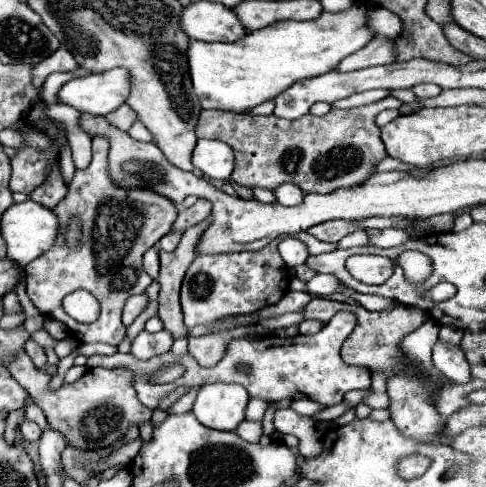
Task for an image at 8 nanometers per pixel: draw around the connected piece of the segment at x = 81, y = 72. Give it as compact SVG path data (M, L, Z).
M78 68L78 70L74 70L74 72L56 72L56 74L50 74L50 76L46 78L44 86L42 86L40 100L42 100L44 104L58 104L58 102L60 102L60 100L58 100L60 88L62 88L68 80L80 78L80 76L88 76L88 74L92 74L92 72L88 72L86 68Z

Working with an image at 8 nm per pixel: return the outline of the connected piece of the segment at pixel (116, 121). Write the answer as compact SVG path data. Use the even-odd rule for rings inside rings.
M122 104L118 110L110 112L110 114L106 116L106 120L108 120L112 126L116 126L116 128L128 132L130 126L134 124L134 120L136 120L136 112L134 112L128 104Z

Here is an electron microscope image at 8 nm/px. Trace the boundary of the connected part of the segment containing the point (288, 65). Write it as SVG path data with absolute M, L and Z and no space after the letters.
M356 2L344 12L322 12L316 20L308 22L276 22L228 44L190 40L190 78L202 108L244 112L246 108L274 100L300 80L332 72L340 60L364 48L372 38L374 32L368 28L366 6Z

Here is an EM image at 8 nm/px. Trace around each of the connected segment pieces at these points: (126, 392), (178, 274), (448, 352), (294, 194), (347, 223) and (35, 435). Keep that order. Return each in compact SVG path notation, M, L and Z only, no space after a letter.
M20 352L20 356L16 356L12 364L8 364L8 370L44 410L52 430L58 430L66 438L66 446L72 444L72 448L88 450L108 448L120 438L124 438L130 426L140 426L140 422L144 424L152 418L150 408L146 408L144 404L140 408L140 400L134 390L134 374L128 370L90 368L80 380L60 386L58 390L48 388L50 376L44 370L38 370L26 352Z
M209 218L186 230L174 252L168 253L160 250L158 316L174 340L188 338L188 328L184 326L182 312L180 312L180 284L182 284L182 278L190 262L193 262L196 256L196 244L211 221Z
M438 340L436 348L432 350L432 362L436 364L436 368L448 376L448 380L456 380L456 382L470 382L470 366L464 358L464 352L452 344L446 344L442 340Z
M282 184L282 186L278 186L274 190L274 194L276 194L278 202L284 204L284 206L296 206L296 204L300 204L304 200L302 190L298 186L294 186L294 184Z
M330 220L330 222L322 222L308 228L308 232L322 242L338 242L340 238L352 234L358 228L360 226L356 220Z
M24 420L24 422L20 424L20 430L22 430L22 434L24 434L26 440L38 440L40 434L42 434L42 430L38 428L38 424L32 422L32 420Z

